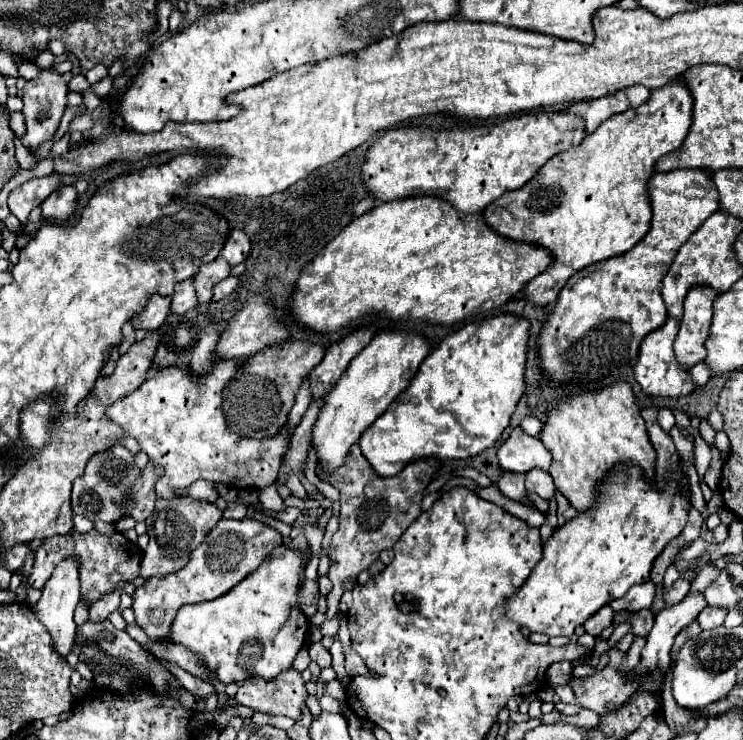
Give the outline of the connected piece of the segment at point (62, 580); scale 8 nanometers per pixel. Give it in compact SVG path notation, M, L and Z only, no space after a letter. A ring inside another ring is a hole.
M65 558L65 562L59 562L59 568L55 568L55 574L51 574L51 578L47 580L47 586L43 586L39 602L31 608L31 610L35 610L35 616L47 626L47 630L53 638L53 648L63 656L67 656L75 644L73 610L79 604L79 600L81 600L79 568L77 568L75 558Z

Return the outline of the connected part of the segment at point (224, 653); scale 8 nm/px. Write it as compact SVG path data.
M289 546L275 548L251 578L243 578L225 596L183 606L173 622L171 642L183 644L203 656L207 670L223 684L241 682L251 676L275 678L293 664L306 642L310 622L295 598L303 582L301 570L307 562L309 556L303 550L293 550Z

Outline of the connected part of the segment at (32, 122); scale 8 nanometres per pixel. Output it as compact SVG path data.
M45 68L41 70L33 80L27 82L25 90L23 90L23 116L25 116L25 126L27 126L27 134L23 136L23 146L29 150L37 150L37 146L45 140L51 140L59 120L67 108L67 82L63 80L61 74L57 74L53 68Z

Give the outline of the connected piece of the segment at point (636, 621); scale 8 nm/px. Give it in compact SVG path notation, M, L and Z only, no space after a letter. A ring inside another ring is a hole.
M639 610L639 612L619 612L623 616L623 622L631 624L631 634L635 638L647 638L647 632L653 626L653 614L651 610Z

